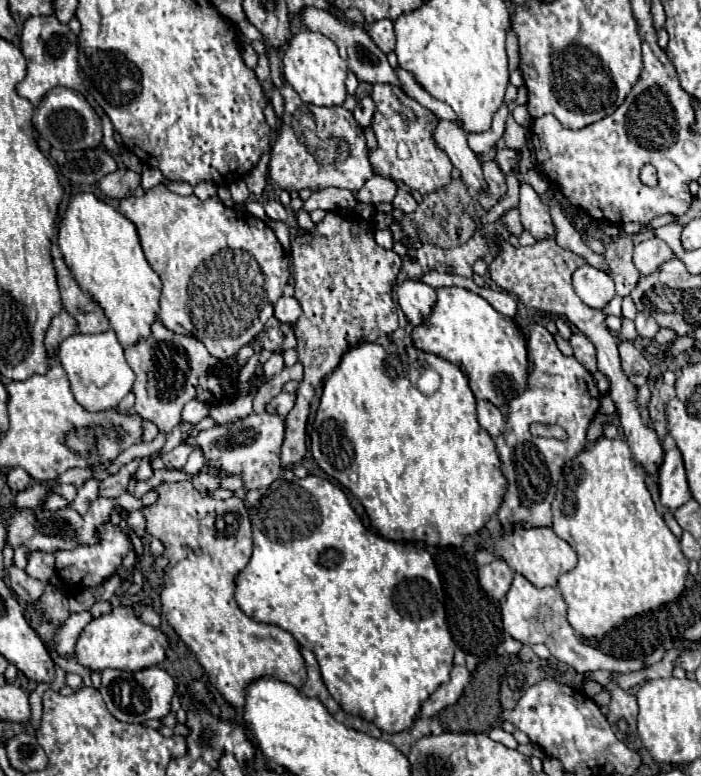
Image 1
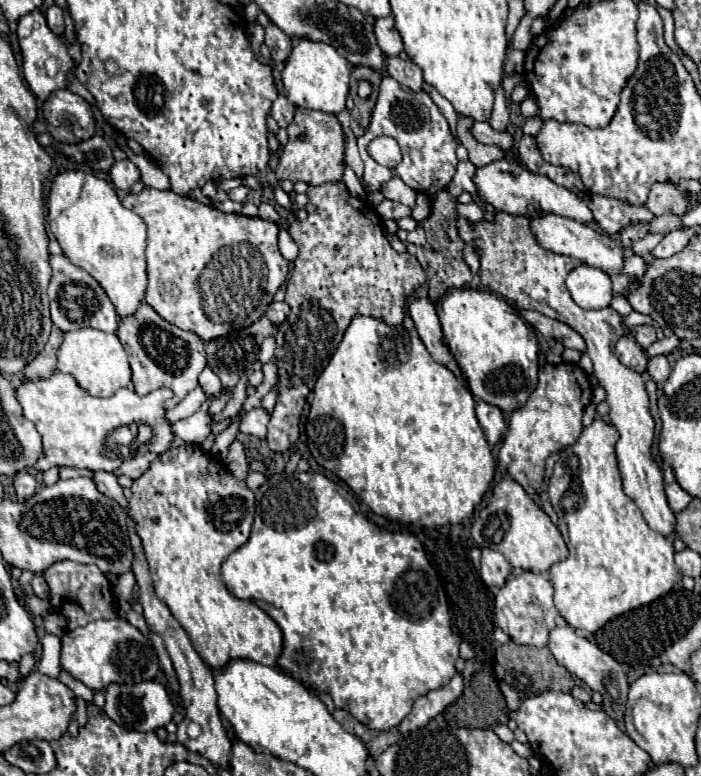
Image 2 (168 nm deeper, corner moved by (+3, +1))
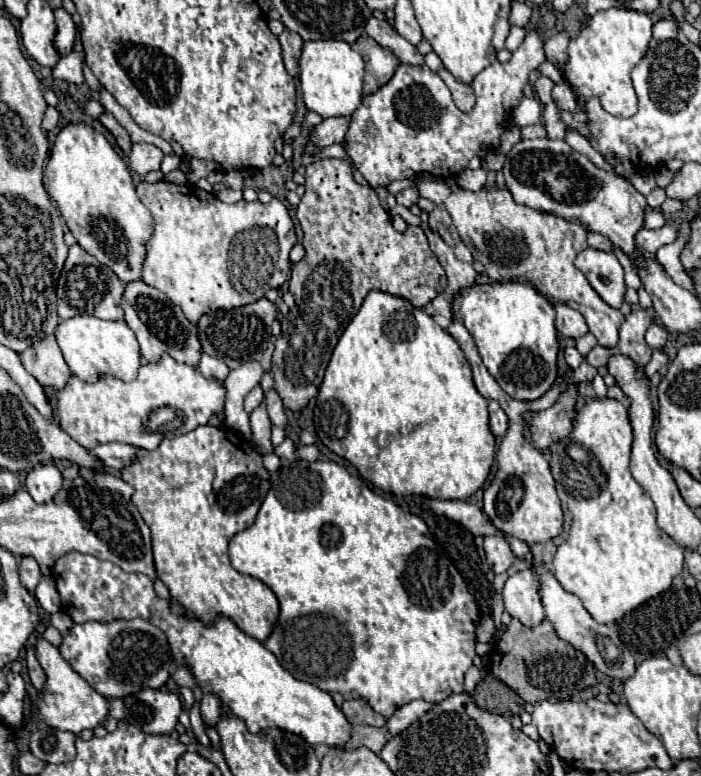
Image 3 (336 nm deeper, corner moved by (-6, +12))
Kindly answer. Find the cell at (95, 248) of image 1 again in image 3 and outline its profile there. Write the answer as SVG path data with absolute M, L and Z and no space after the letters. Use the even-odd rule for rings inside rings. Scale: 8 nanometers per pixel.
M71 122L55 138L45 168L47 192L61 210L79 246L111 268L121 282L141 280L145 242L153 230L153 218L141 204L131 172L103 132L83 122Z

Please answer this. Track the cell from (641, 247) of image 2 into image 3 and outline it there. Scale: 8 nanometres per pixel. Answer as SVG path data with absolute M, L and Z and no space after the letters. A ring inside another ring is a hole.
M647 208L645 210L645 226L647 228L661 228L665 226L665 216L661 214L661 210L653 210L653 208Z

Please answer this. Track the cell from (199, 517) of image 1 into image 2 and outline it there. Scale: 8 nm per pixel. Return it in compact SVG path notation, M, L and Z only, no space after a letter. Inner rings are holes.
M172 445L160 461L154 461L150 469L134 481L132 499L128 501L130 517L136 521L136 531L142 539L142 547L152 567L156 597L168 605L170 613L188 633L192 647L202 657L202 661L218 671L234 659L250 659L268 667L278 667L282 655L282 631L280 627L252 601L240 601L226 589L220 567L230 553L242 547L252 531L254 521L254 493L244 481L236 481L228 469L210 459L204 451L186 453L184 445Z

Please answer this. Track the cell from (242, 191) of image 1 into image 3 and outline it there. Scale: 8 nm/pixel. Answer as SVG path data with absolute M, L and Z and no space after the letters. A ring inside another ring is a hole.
M227 172L221 180L225 184L225 188L231 188L231 190L243 190L243 174L241 172Z

